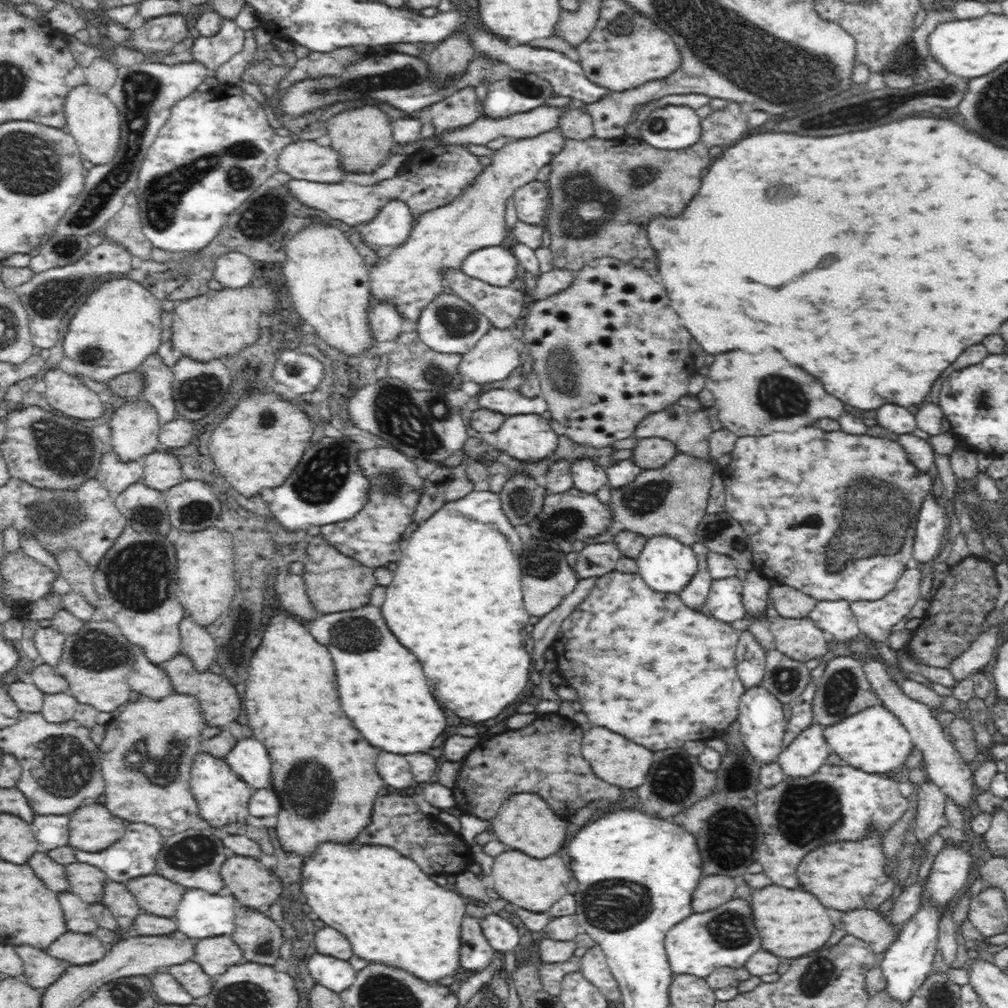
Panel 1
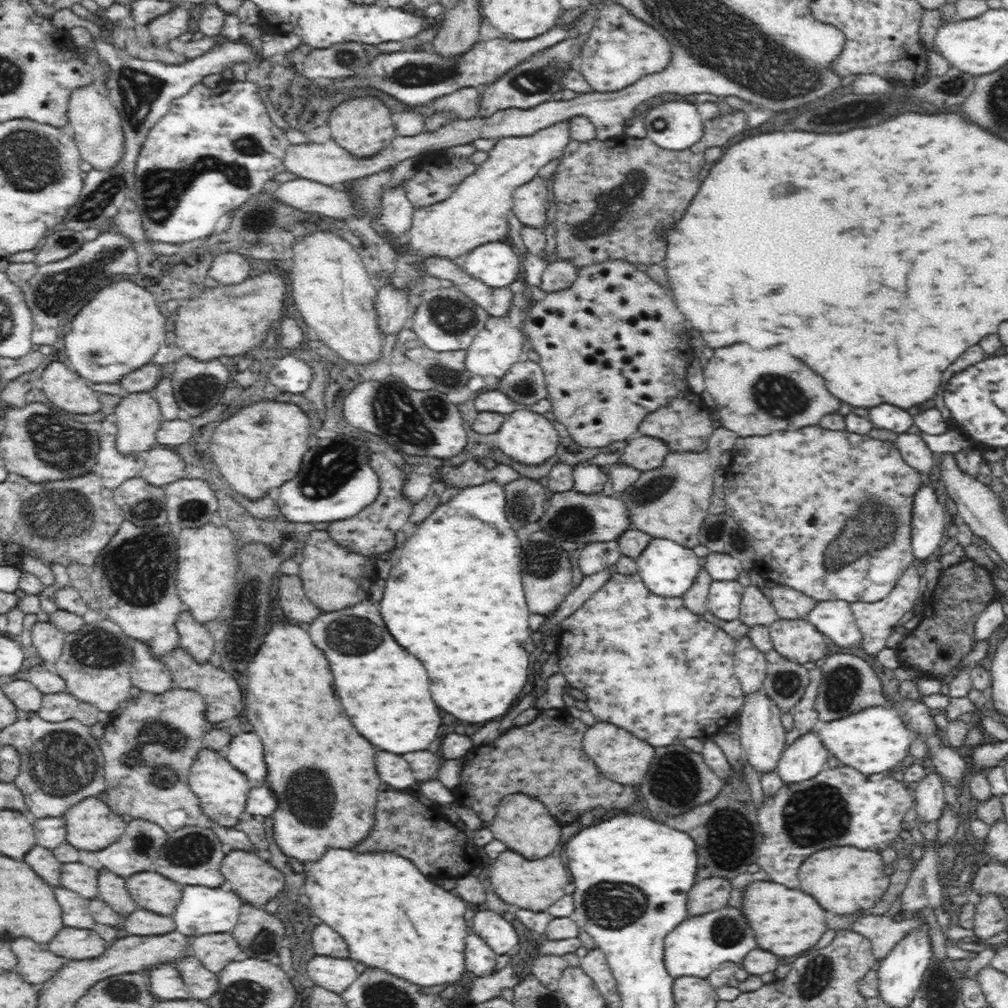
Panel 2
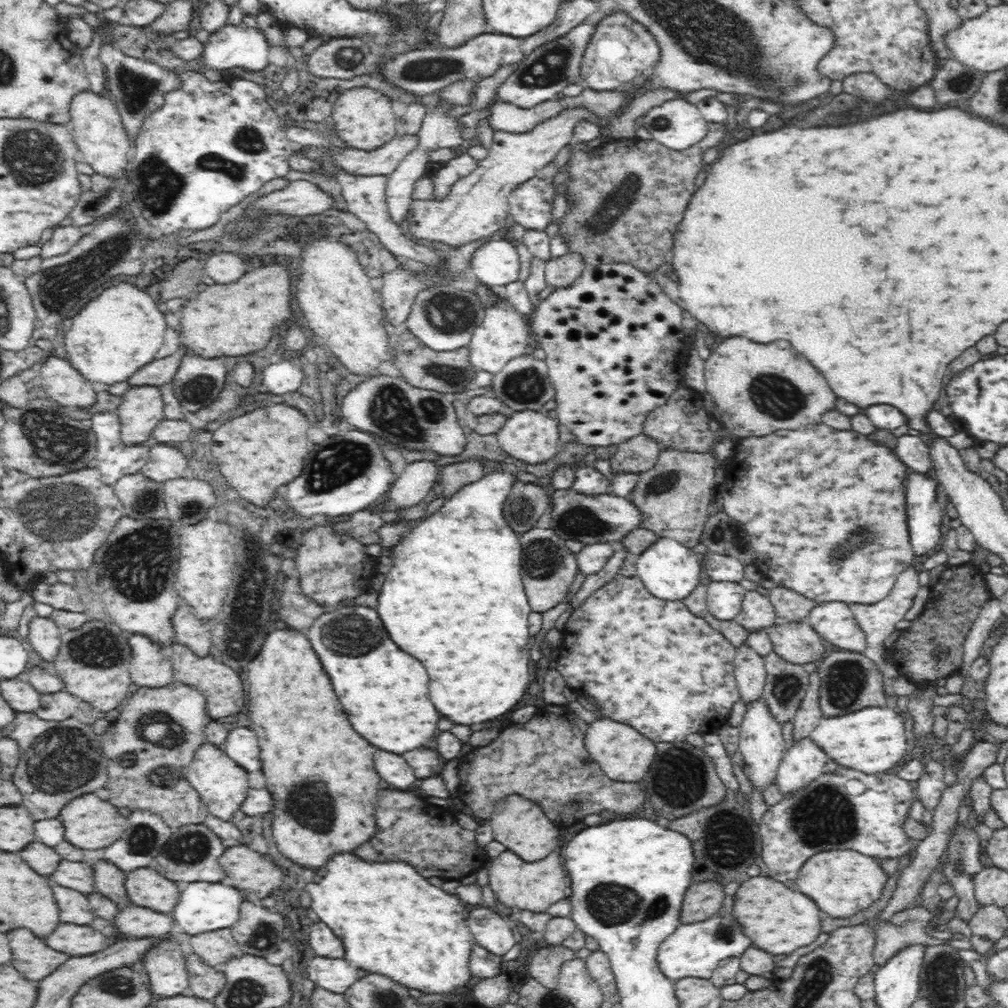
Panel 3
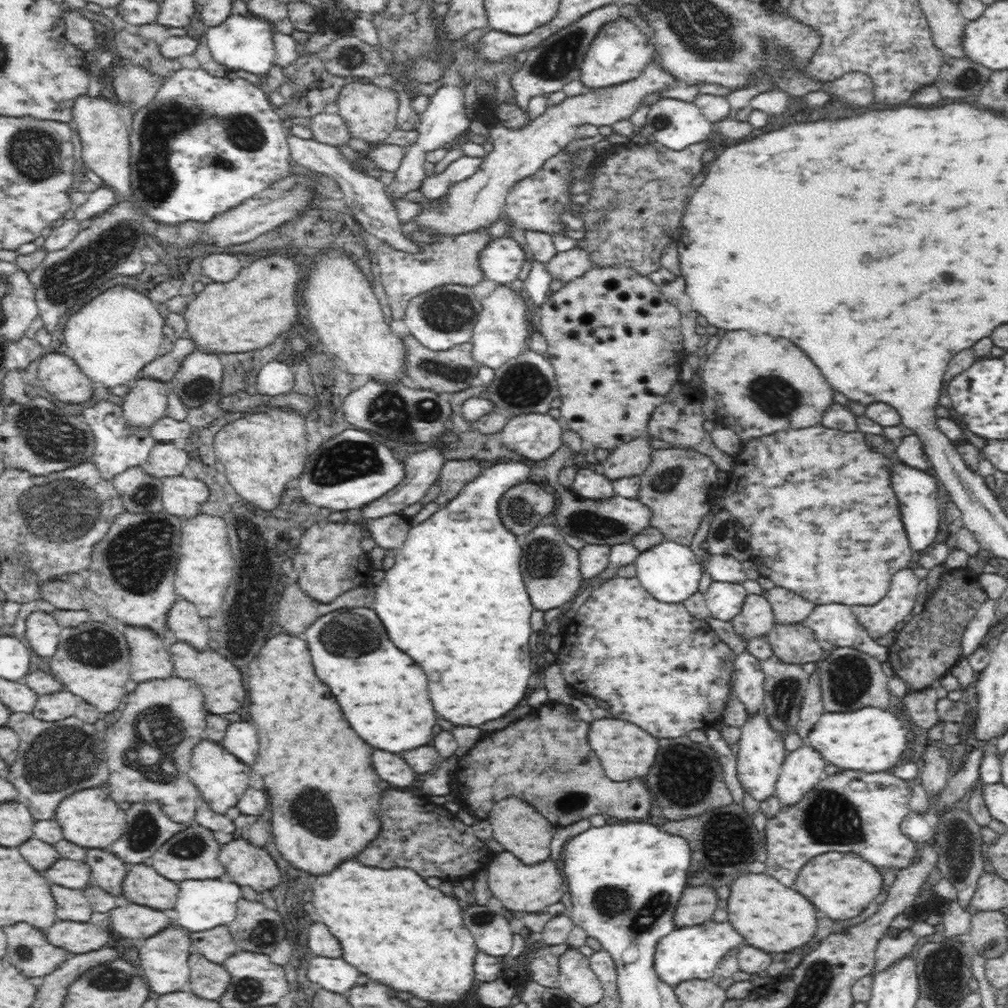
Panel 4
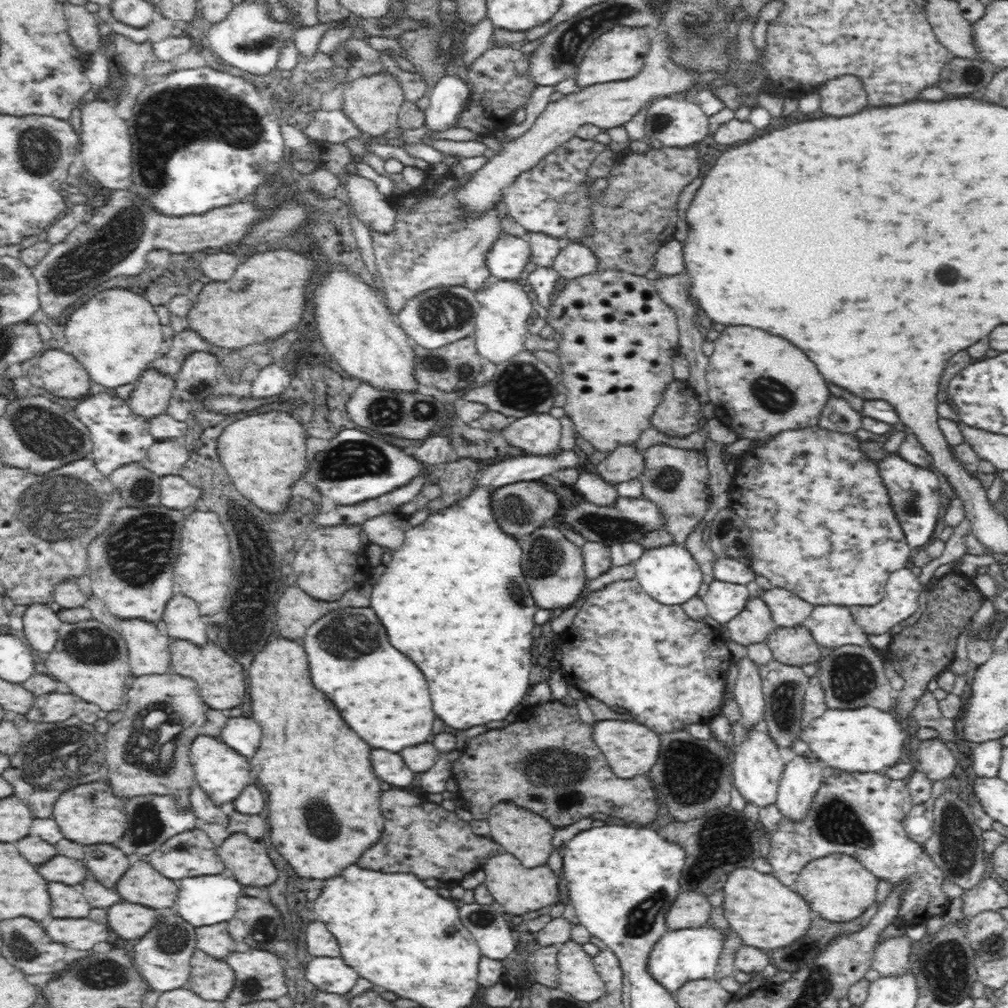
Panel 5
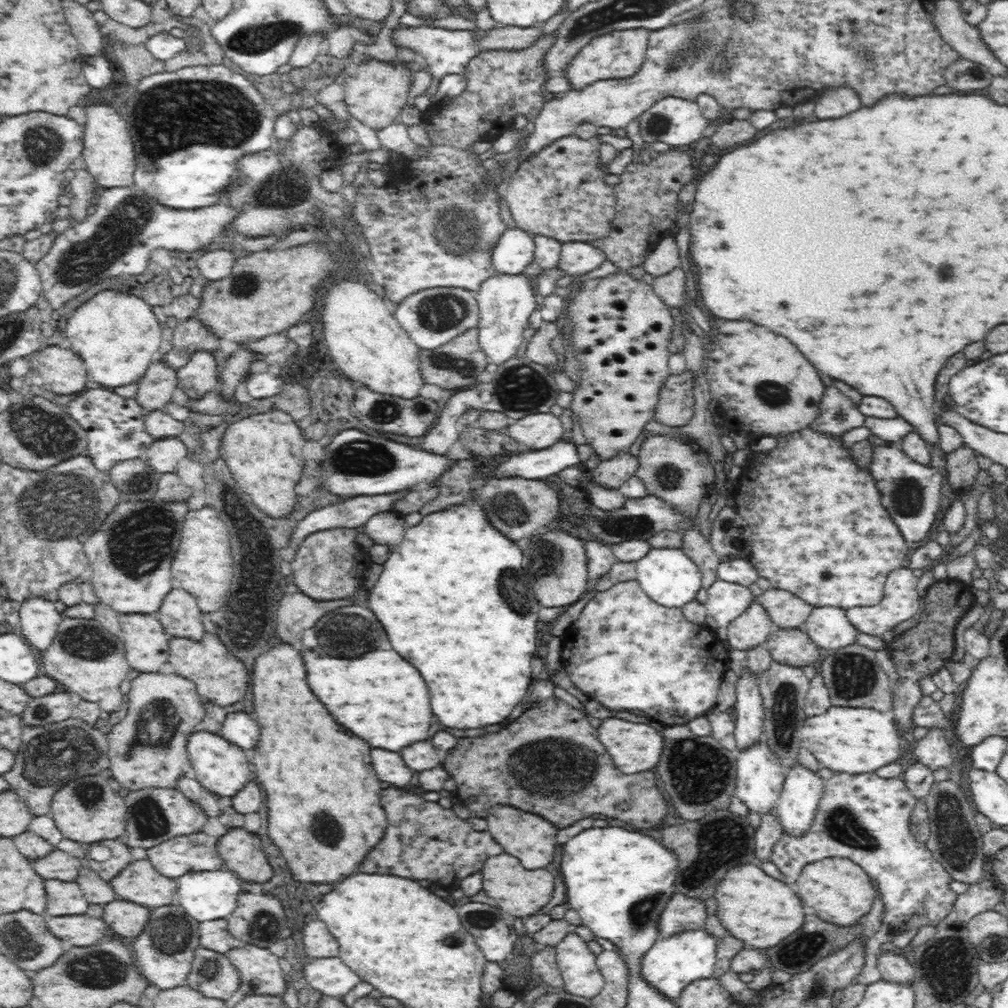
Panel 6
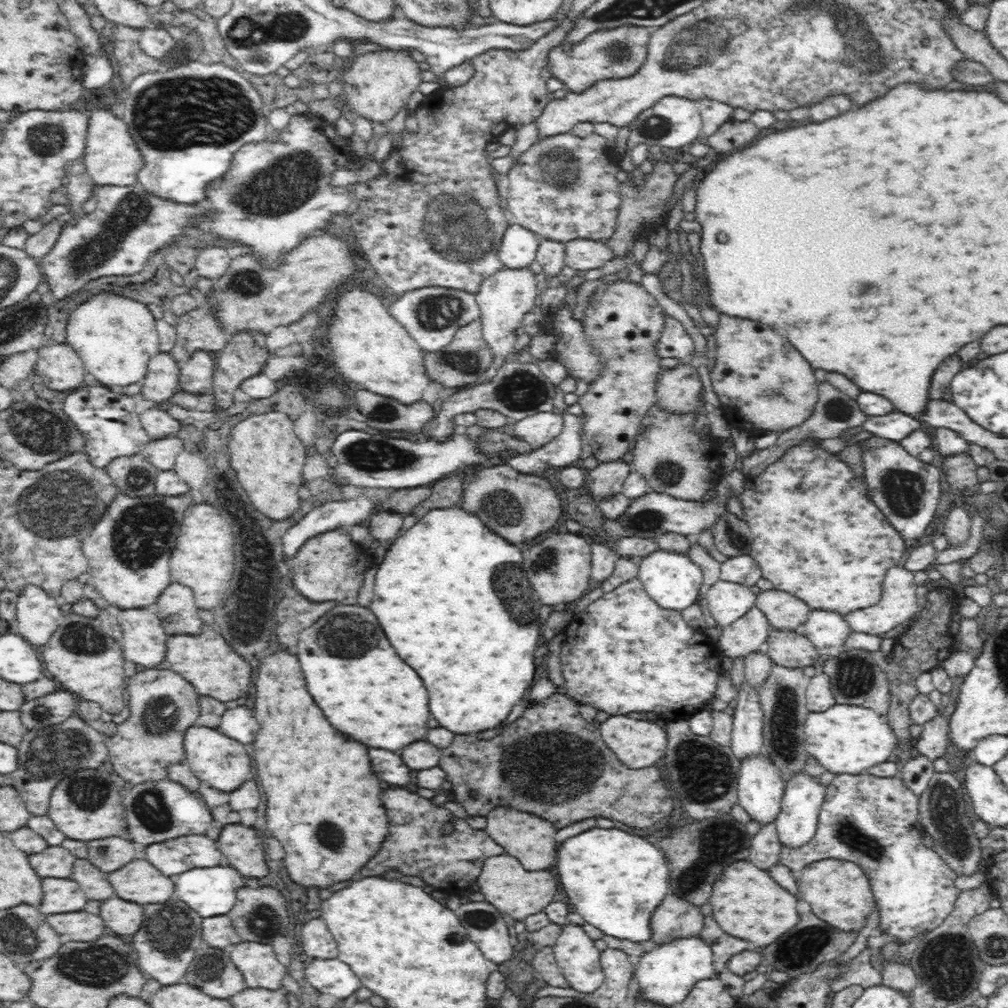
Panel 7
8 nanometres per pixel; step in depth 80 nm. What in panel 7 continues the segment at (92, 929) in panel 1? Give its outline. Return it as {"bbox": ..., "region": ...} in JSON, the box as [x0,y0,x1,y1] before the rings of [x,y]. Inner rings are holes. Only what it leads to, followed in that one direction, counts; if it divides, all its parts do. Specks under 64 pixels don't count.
{"bbox":[38,878,87,915],"region":[[[42,878],[44,898],[38,907],[43,915],[84,911],[87,898],[80,885],[70,879]]]}

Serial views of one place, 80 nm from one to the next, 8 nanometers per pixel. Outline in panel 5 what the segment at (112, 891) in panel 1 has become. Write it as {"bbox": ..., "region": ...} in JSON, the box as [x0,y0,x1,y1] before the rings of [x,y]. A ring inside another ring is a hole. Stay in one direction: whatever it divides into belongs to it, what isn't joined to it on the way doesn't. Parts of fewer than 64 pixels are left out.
{"bbox":[82,844,130,890],"region":[[[114,844],[87,846],[82,860],[87,866],[88,874],[108,890],[116,890],[118,880],[130,868],[130,862],[122,851],[116,850]],[[100,854],[100,858],[96,858]]]}

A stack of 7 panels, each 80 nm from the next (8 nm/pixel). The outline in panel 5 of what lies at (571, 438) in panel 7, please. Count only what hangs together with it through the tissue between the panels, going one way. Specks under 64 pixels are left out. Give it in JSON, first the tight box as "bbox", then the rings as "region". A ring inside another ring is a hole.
{"bbox":[372,450,583,728],"region":[[[564,450],[549,456],[522,455],[490,465],[455,504],[430,513],[425,522],[405,534],[400,552],[394,549],[390,566],[386,566],[382,578],[374,584],[372,610],[388,630],[394,648],[410,656],[436,656],[412,660],[426,672],[434,712],[452,728],[470,728],[506,718],[530,688],[532,620],[539,607],[520,572],[522,550],[518,538],[504,532],[493,514],[493,495],[508,484],[539,481],[544,475],[554,475],[558,469],[575,468],[583,459],[580,452]]]}

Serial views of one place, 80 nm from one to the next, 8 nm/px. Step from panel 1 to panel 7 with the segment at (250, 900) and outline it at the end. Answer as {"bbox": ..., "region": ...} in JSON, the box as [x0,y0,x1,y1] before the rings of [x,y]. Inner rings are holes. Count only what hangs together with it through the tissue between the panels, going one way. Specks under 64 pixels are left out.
{"bbox":[217,824,270,878],"region":[[[228,824],[222,828],[217,841],[218,850],[226,857],[229,866],[244,878],[266,878],[270,874],[266,850],[262,850],[260,834],[244,824]]]}

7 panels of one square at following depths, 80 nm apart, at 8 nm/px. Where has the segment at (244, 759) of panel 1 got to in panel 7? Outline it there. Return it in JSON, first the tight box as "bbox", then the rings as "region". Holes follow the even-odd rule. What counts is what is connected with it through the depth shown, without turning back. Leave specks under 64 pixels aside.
{"bbox":[217,703,258,746],"region":[[[241,703],[234,708],[228,708],[224,712],[217,731],[246,746],[246,744],[252,744],[256,740],[258,722],[254,720],[252,712],[246,710],[246,706]]]}

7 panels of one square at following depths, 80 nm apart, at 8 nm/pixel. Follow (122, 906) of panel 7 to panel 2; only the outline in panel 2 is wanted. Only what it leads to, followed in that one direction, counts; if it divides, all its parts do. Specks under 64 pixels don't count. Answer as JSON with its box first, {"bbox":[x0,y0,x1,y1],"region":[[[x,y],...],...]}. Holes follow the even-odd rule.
{"bbox":[122,909,176,935],"region":[[[135,909],[123,919],[122,927],[130,935],[163,935],[176,929],[171,915],[160,916],[146,909]]]}

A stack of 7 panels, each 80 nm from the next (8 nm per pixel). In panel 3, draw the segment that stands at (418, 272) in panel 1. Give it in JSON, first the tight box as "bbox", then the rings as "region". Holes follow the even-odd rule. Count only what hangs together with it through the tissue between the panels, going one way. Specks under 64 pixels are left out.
{"bbox":[408,108,599,250],"region":[[[570,108],[524,134],[494,132],[488,157],[478,161],[478,166],[470,174],[460,177],[452,184],[445,197],[412,200],[412,217],[408,228],[412,238],[426,240],[427,244],[444,244],[450,250],[458,250],[478,240],[498,235],[511,223],[510,194],[519,184],[534,178],[540,170],[552,164],[562,148],[572,143],[574,125],[584,117],[599,124],[599,118],[595,118],[587,110]]]}

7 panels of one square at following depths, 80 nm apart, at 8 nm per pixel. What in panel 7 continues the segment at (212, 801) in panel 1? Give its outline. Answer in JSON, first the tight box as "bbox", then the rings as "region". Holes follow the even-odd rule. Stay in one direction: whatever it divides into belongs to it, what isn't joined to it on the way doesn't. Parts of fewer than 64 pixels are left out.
{"bbox":[184,726,252,792],"region":[[[204,726],[188,728],[184,736],[184,750],[186,764],[202,783],[220,792],[232,792],[242,784],[252,781],[250,758],[246,756],[246,746],[234,739],[224,736],[217,729],[212,730]]]}

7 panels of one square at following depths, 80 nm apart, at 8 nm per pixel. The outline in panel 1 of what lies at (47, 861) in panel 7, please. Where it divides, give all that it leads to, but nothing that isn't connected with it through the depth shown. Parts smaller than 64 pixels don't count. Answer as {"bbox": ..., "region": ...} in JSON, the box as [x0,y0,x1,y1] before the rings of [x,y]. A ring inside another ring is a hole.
{"bbox":[65,862,110,904],"region":[[[80,862],[65,865],[68,881],[72,885],[72,892],[80,896],[84,902],[103,904],[104,888],[110,881],[98,867]]]}

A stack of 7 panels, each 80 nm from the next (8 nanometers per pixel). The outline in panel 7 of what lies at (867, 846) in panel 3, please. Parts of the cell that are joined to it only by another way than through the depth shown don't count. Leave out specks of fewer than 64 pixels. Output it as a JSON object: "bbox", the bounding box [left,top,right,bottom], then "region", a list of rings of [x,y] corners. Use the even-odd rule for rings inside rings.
{"bbox":[779,774,961,944],"region":[[[837,774],[826,786],[826,795],[817,818],[816,832],[801,845],[781,843],[779,863],[797,876],[807,865],[822,859],[840,859],[858,863],[870,880],[878,906],[878,933],[888,934],[906,944],[922,934],[938,928],[953,911],[961,890],[954,885],[954,874],[923,838],[919,823],[919,796],[916,796],[897,776],[878,778],[872,774]]]}

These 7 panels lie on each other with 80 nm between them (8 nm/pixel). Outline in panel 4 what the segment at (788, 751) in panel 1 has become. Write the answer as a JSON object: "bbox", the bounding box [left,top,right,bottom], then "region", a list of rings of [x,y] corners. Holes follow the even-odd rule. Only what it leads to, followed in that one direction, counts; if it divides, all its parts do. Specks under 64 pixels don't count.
{"bbox":[774,745,826,805],"region":[[[812,745],[790,751],[783,760],[774,793],[784,805],[795,803],[822,779],[826,766],[826,760]]]}

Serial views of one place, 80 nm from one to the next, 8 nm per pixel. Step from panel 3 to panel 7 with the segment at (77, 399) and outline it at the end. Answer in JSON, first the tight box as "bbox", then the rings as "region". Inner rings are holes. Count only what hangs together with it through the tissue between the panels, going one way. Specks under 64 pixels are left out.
{"bbox":[34,342,86,392],"region":[[[66,342],[37,349],[34,374],[43,377],[44,385],[56,392],[77,390],[84,382],[86,371],[78,353]]]}

